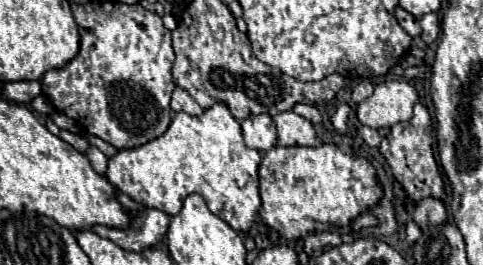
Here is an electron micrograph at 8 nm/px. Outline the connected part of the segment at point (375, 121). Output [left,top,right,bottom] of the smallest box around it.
[358,78,418,128]

